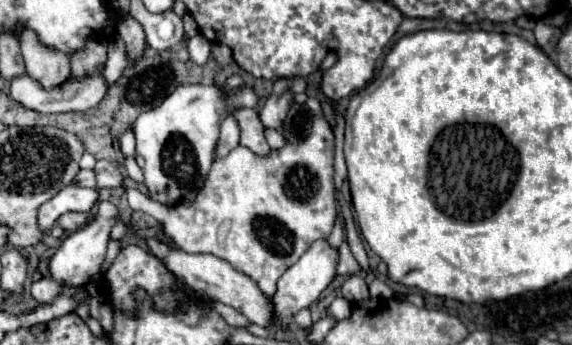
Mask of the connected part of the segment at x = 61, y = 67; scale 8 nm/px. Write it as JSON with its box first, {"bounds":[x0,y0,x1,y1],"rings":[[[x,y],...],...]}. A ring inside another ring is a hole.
{"bounds":[19,28,69,88],"rings":[[[23,28],[19,34],[21,50],[25,58],[25,70],[31,78],[37,78],[45,88],[53,88],[69,78],[69,56],[61,50],[39,42],[31,28]]]}

